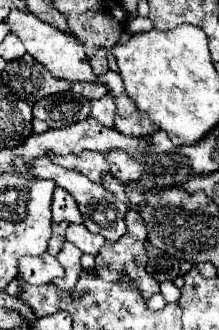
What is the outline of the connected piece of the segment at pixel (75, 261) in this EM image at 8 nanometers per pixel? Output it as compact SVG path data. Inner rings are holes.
M71 242L63 244L63 250L57 254L57 260L65 268L65 276L59 282L55 282L57 288L71 290L75 286L75 282L81 274L81 256L83 256L83 252L77 246L73 246Z

